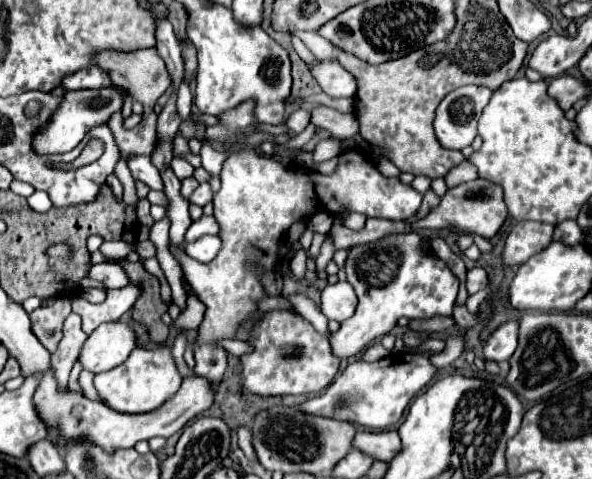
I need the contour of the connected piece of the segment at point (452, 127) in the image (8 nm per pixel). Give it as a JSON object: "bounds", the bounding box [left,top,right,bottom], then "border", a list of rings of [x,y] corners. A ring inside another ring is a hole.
{"bounds":[435,86,491,150],"border":[[[461,86],[449,92],[435,114],[435,134],[443,148],[463,150],[477,136],[477,122],[491,100],[491,90],[485,86]]]}

